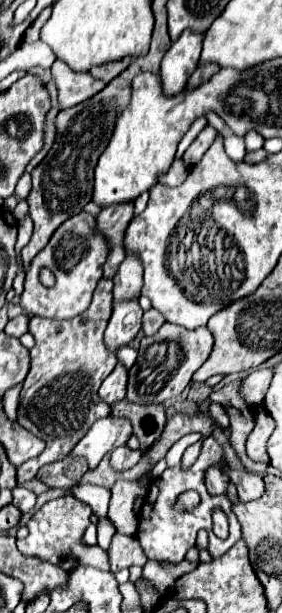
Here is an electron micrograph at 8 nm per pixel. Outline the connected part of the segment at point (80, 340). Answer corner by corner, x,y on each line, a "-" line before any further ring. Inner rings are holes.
101,279
93,301
87,311
73,319
47,319
31,317
29,331
35,335
35,347
31,349
31,369
23,381
19,399
19,423
37,437
51,436
46,448
35,459
17,467
17,483
35,478
43,465
55,463
71,451
71,447
89,431
89,427
109,415
109,407
99,405
99,385
117,365
117,357
109,355
103,347
103,331
111,317
111,291
113,281
-
51,405
51,407
49,407

